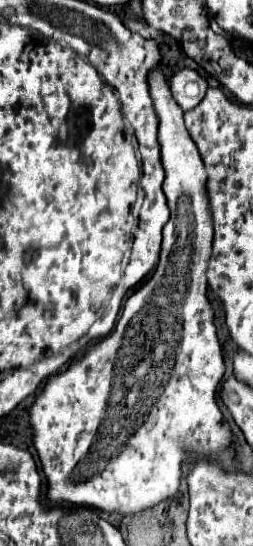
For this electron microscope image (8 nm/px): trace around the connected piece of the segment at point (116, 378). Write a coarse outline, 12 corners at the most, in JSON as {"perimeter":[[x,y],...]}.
{"perimeter":[[151,72],[171,218],[29,408],[47,498],[133,516],[231,448],[207,172]]}

